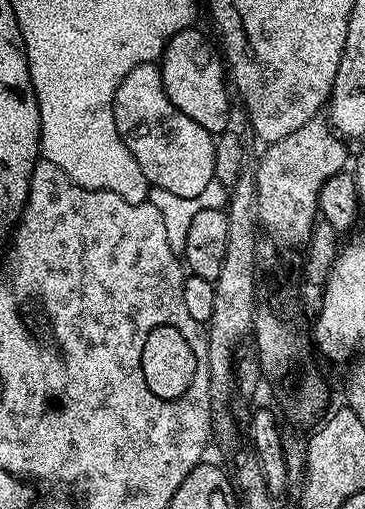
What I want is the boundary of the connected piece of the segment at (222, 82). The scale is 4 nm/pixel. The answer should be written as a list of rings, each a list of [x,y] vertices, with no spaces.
[[[198,28],[181,30],[166,43],[166,51],[160,59],[160,69],[162,82],[166,85],[166,95],[174,106],[180,108],[184,116],[196,120],[200,128],[217,136],[229,127],[226,125],[230,122],[230,98],[226,95],[228,78],[224,73],[224,62],[219,51],[215,50],[210,48],[209,40]]]

